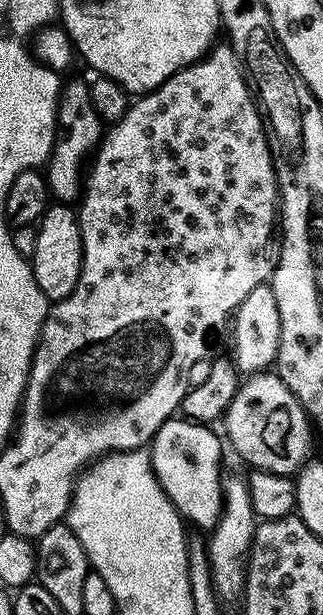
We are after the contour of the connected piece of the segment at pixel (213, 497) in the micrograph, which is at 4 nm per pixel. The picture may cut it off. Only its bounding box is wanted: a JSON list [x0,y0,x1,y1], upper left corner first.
[149,417,223,529]

